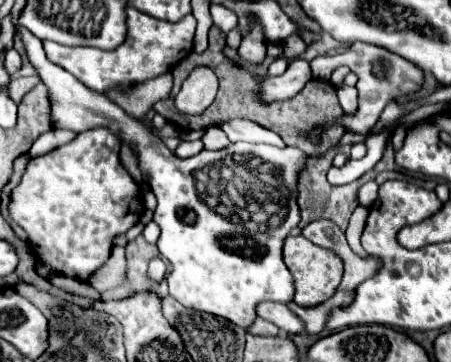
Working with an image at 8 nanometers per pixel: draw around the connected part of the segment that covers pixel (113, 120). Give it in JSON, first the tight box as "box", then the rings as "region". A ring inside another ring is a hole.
{"box":[18,27,308,327],"region":[[[20,27],[18,33],[22,35],[32,65],[38,69],[42,83],[50,91],[54,127],[72,129],[76,133],[106,127],[136,153],[138,167],[142,175],[148,177],[150,189],[158,199],[154,211],[154,219],[162,229],[158,250],[170,263],[166,281],[170,285],[170,295],[176,301],[188,309],[212,313],[234,325],[250,327],[258,317],[258,303],[288,303],[294,299],[294,281],[282,261],[282,245],[288,233],[300,223],[296,197],[298,177],[308,161],[304,151],[296,147],[278,149],[264,143],[230,143],[224,149],[202,149],[190,159],[180,159],[168,151],[160,137],[156,137],[144,123],[108,101],[104,93],[88,89],[72,73],[48,61],[42,41],[26,31],[26,27]],[[224,159],[238,161],[238,169],[202,169]],[[280,211],[282,219],[276,227],[268,229],[272,221],[276,223]]]}

